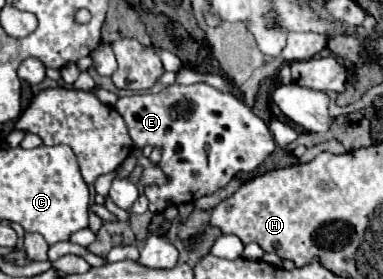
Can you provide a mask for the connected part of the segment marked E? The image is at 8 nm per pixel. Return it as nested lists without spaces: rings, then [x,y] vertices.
[[[194,83],[194,85],[170,85],[160,93],[144,93],[144,95],[130,95],[130,97],[118,97],[114,109],[124,117],[130,137],[134,141],[134,147],[162,147],[162,159],[160,167],[168,177],[168,183],[162,187],[146,187],[144,195],[150,201],[150,211],[160,213],[170,205],[180,203],[192,203],[204,195],[210,195],[218,191],[220,187],[226,187],[230,179],[238,173],[254,171],[276,147],[272,141],[272,133],[268,125],[256,117],[238,97],[232,93],[218,91],[206,83]]]

